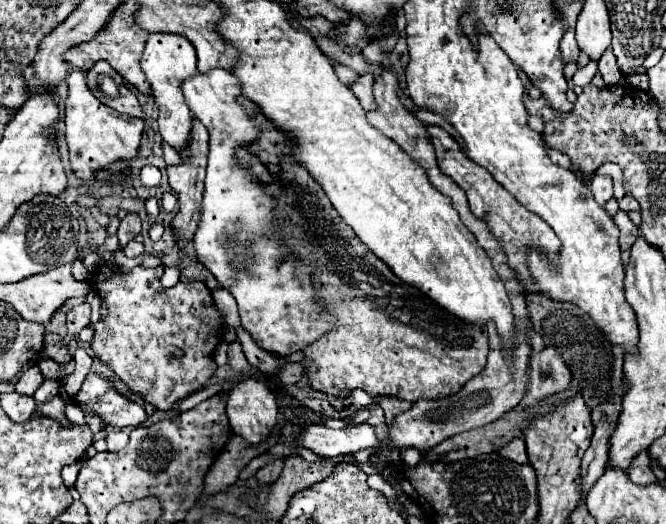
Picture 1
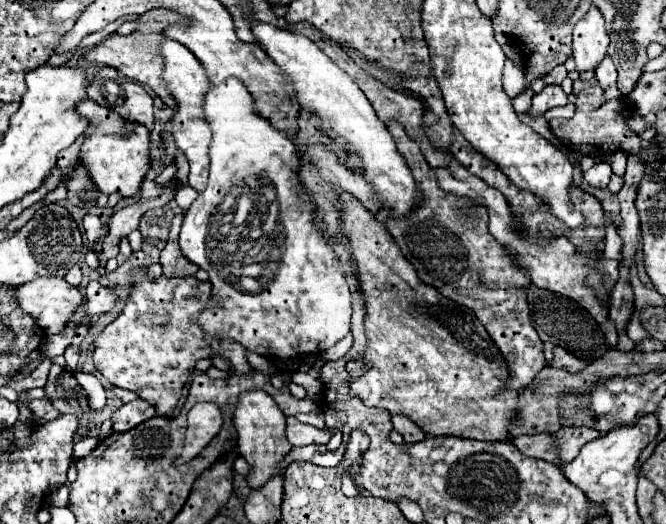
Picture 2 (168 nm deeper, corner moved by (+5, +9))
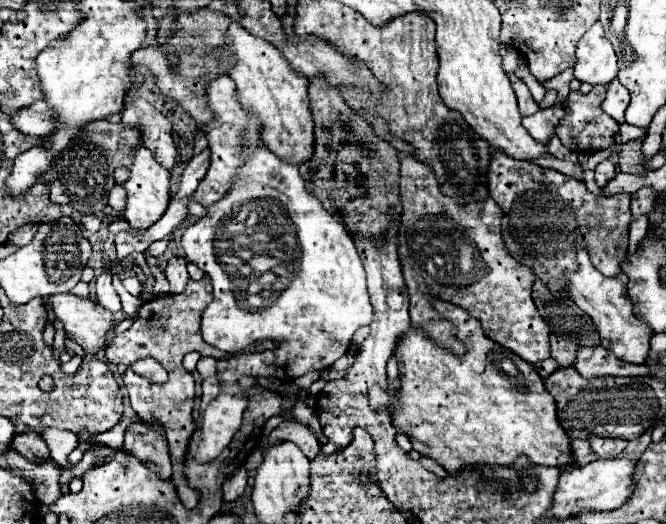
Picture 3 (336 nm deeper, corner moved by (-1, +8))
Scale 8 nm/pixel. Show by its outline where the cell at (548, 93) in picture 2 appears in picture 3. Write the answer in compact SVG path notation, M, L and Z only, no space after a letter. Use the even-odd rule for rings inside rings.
M550 107L550 109L540 109L538 113L534 113L530 117L524 117L522 123L536 141L548 143L554 135L554 129L556 129L558 121L562 119L562 115L564 115L562 107Z

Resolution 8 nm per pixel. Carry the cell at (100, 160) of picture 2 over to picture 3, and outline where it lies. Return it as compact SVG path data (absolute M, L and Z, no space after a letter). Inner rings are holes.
M138 147L134 163L130 165L130 179L124 183L124 189L128 191L128 205L126 205L126 211L124 211L124 219L130 223L132 229L146 231L168 209L168 203L170 203L170 173L154 159L152 151L148 151L146 147Z

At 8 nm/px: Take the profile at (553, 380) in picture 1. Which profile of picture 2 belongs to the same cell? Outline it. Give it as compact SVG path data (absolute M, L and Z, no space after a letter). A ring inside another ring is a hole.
M556 346L554 348L554 360L548 364L550 368L562 368L562 370L568 370L568 372L576 372L580 368L586 366L584 360L578 360L574 354L568 354L568 350Z

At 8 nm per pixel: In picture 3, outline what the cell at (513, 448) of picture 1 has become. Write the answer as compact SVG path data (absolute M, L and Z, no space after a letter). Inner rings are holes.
M574 439L574 441L572 441L572 455L574 455L574 459L576 459L578 465L588 465L588 463L592 463L592 461L598 459L598 457L592 453L588 441L582 441L582 439Z

